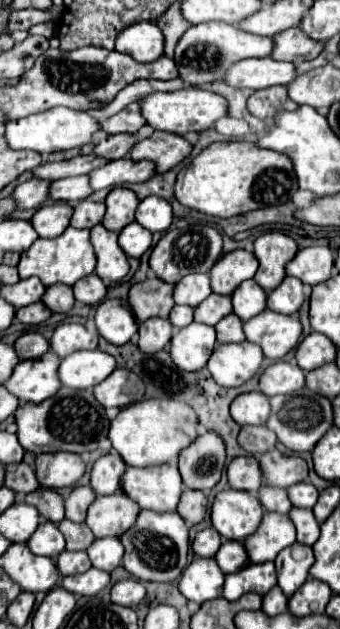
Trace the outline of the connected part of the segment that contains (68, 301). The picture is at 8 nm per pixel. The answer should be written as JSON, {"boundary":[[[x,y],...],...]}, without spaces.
{"boundary":[[[62,283],[50,285],[42,297],[42,301],[48,305],[50,311],[54,313],[68,313],[74,305],[74,295],[72,295],[72,287],[66,287]]]}

